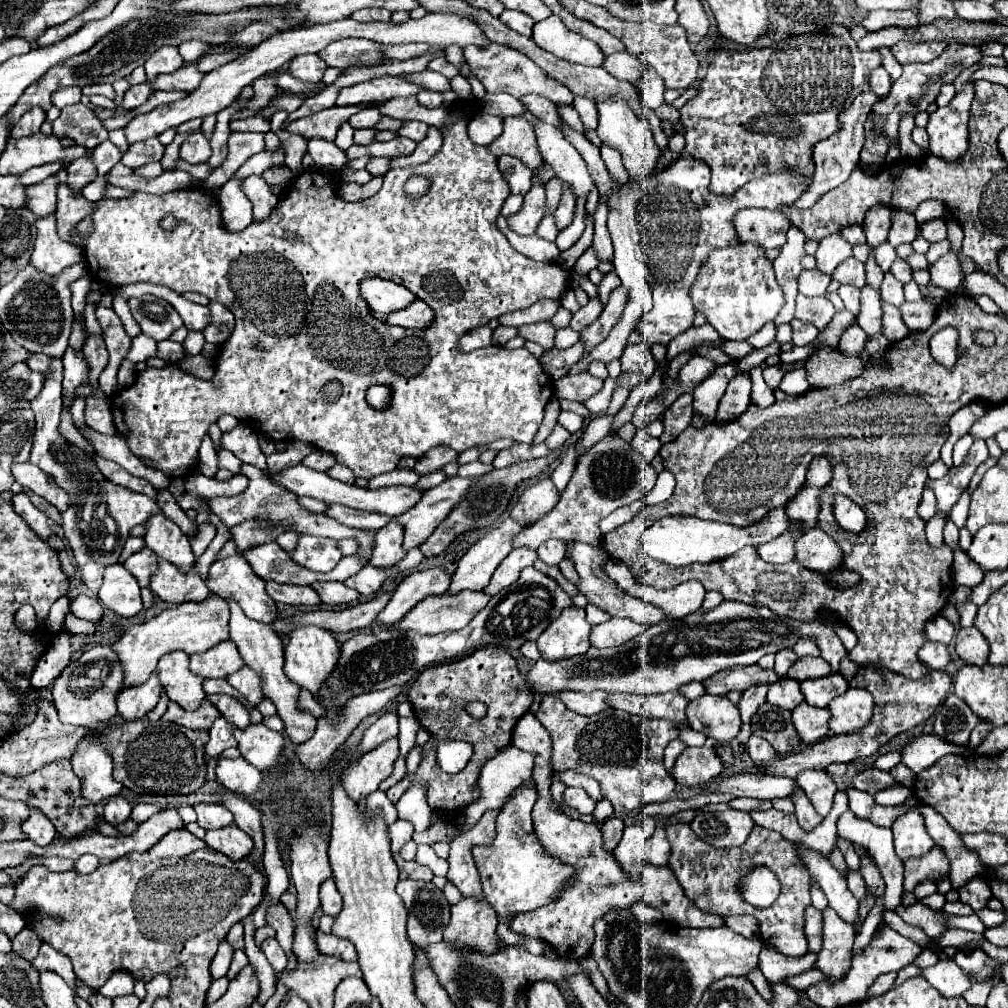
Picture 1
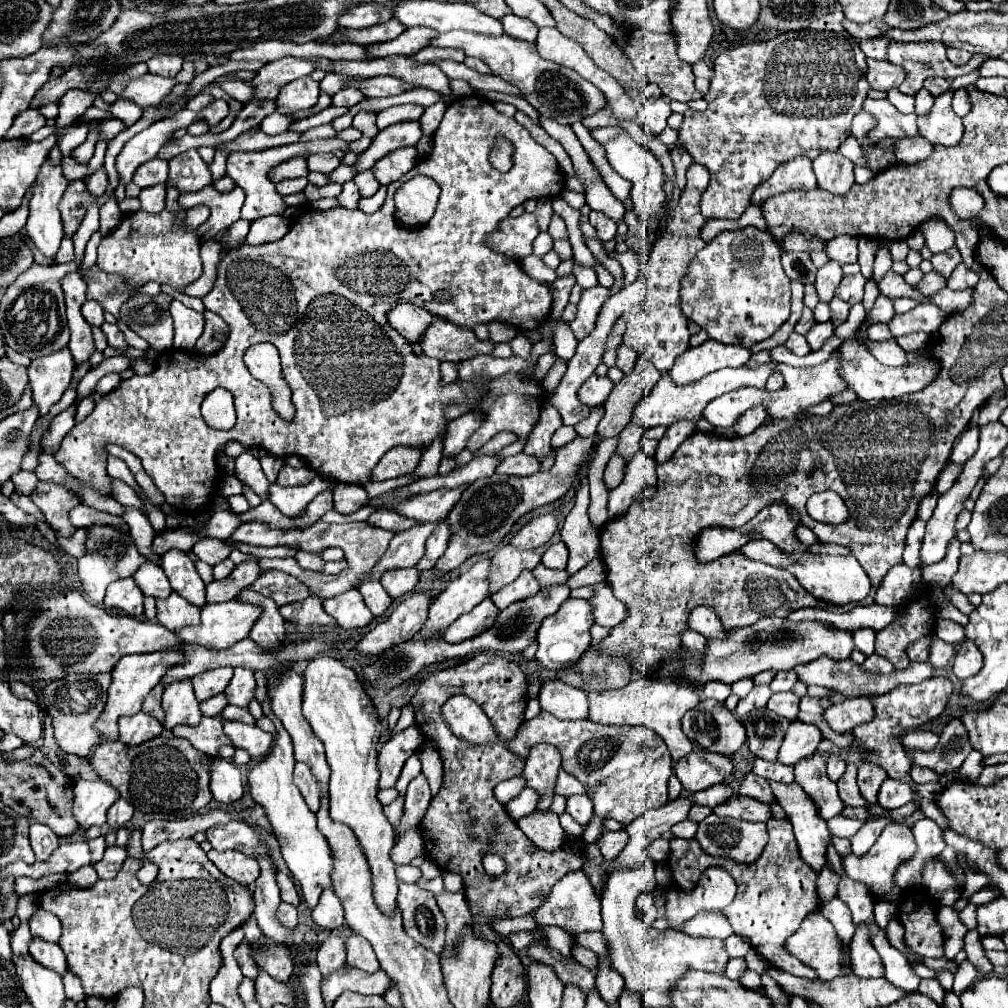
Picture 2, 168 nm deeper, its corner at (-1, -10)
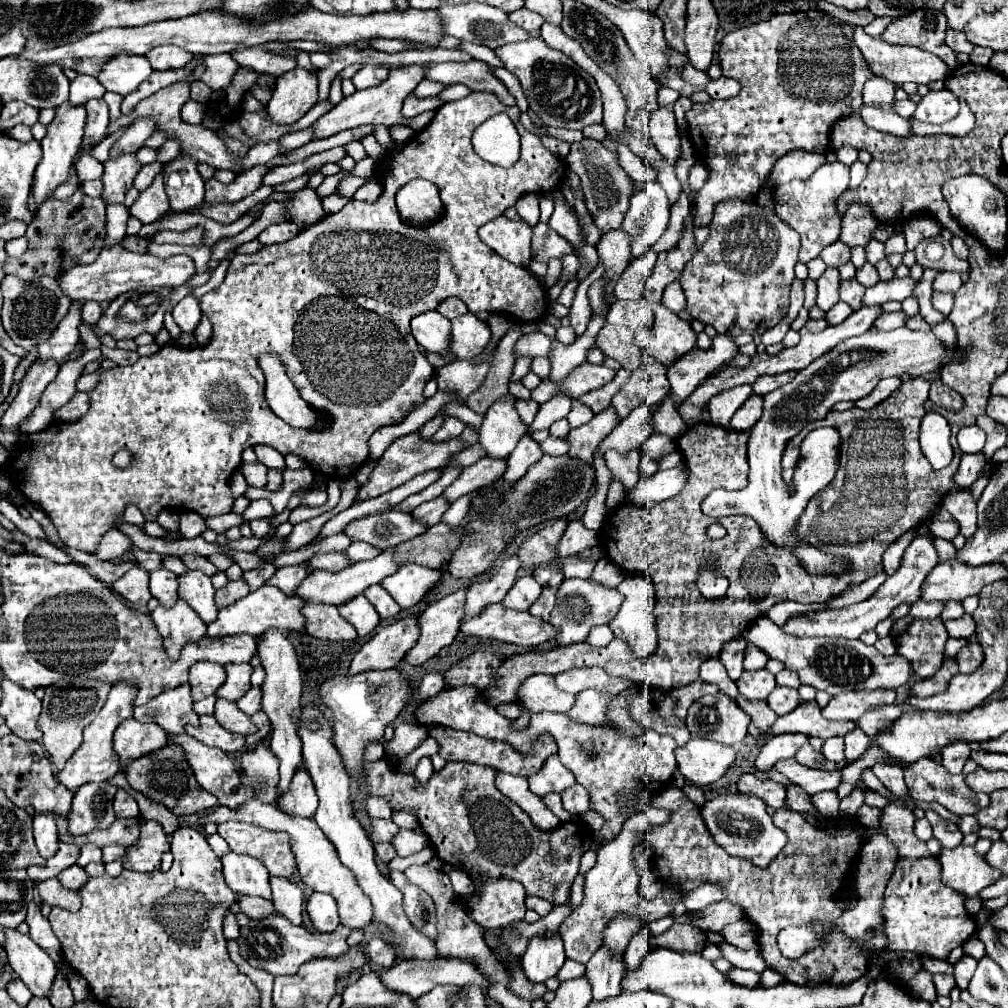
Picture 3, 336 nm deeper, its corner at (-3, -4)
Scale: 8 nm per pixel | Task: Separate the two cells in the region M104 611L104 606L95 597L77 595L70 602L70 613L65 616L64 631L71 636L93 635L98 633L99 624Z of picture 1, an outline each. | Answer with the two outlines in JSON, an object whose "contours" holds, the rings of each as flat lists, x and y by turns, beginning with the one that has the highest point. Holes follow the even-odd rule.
{"contours":[[[77,595,70,602,70,612,81,619,87,619,96,625,99,624,104,611,104,606,95,597,88,597,87,595]],[[68,613,65,616,64,621,64,631,67,631,71,636,76,635,93,635,98,633,97,625,87,621,87,619,81,619,79,617,75,617,73,613]]]}

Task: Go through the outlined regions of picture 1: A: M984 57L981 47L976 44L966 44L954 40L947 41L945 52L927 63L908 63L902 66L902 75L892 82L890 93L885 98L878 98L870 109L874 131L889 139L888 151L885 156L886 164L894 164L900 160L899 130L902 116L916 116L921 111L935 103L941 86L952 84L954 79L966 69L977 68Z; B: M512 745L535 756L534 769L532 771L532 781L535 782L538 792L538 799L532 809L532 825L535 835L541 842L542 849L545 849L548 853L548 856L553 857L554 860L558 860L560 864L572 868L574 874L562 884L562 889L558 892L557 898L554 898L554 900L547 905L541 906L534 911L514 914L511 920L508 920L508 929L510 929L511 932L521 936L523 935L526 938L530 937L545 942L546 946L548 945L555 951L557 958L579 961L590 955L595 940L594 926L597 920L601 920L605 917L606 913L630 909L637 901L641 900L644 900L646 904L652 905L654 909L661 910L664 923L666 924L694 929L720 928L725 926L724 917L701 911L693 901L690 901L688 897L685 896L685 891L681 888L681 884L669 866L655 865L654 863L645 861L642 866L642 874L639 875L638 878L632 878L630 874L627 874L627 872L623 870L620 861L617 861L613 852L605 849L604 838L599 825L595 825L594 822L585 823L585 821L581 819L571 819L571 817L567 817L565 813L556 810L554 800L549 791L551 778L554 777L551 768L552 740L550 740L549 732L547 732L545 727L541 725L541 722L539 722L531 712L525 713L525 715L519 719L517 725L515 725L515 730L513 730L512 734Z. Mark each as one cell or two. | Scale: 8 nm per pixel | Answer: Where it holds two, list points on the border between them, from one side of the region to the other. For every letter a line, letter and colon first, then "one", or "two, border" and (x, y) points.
A: one
B: one

